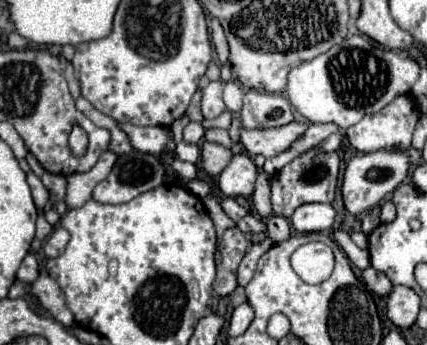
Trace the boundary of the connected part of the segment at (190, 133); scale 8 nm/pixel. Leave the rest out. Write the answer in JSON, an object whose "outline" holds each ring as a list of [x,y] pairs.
{"outline":[[[189,122],[183,130],[183,140],[187,144],[199,144],[201,138],[203,138],[203,126],[199,122]]]}

